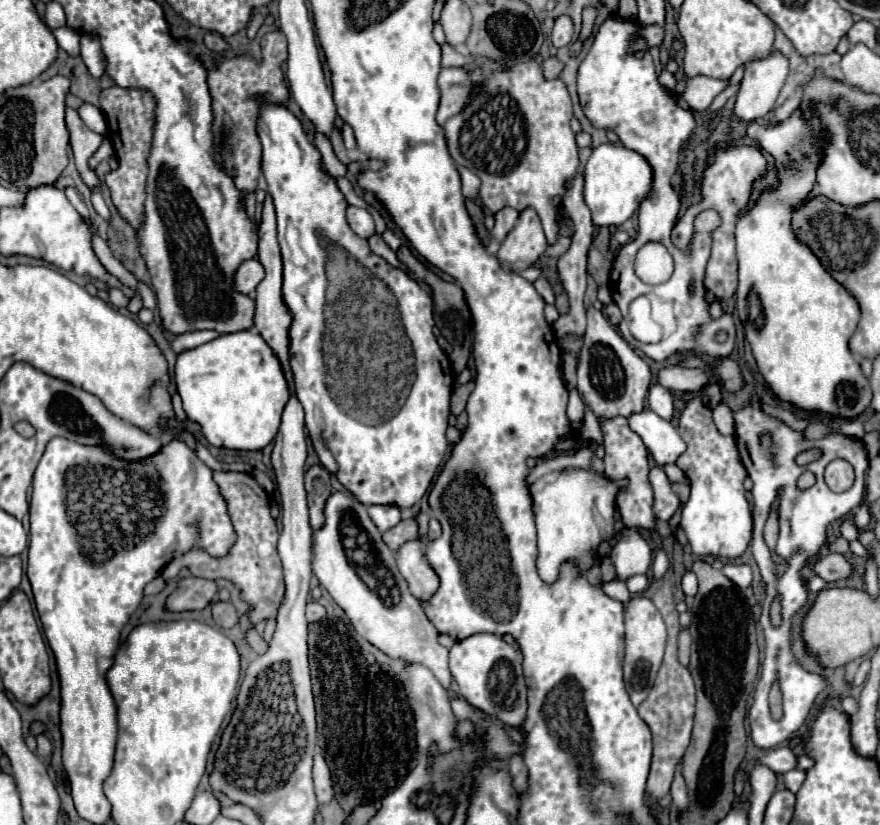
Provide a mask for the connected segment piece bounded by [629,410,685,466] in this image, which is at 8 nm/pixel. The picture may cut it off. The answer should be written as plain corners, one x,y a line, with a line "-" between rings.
643,410
629,418
631,430
635,430
655,462
659,466
675,464
677,458
685,452
685,442
675,430
675,426
651,410

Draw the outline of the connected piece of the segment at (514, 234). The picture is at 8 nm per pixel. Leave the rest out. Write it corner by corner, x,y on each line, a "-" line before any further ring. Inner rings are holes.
527,208
519,214
517,222
519,224
507,234
505,242
501,244
497,258
507,266
515,266
517,262
533,266
547,248
539,216
533,208

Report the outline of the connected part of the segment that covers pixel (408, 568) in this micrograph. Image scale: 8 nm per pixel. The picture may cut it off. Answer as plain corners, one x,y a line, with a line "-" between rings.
419,540
405,542
395,552
395,560
397,560
397,568
399,568
401,576
409,584
409,592
419,602
427,602
439,590
439,576
427,564
425,550
423,550
423,544

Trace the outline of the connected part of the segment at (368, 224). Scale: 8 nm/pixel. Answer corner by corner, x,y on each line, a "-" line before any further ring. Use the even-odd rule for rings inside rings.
349,206
347,208
347,222
351,226
351,230
361,236
361,238
371,238
373,232
375,232
375,224
373,224
373,216
363,210
363,208
355,208
355,206

